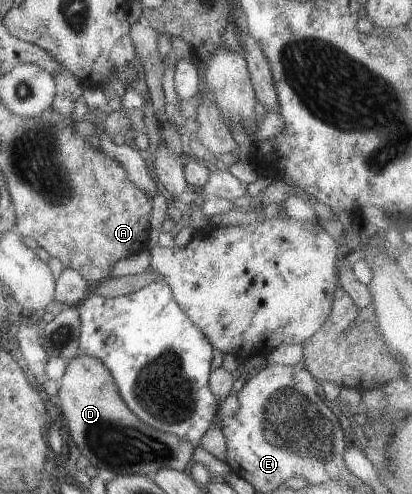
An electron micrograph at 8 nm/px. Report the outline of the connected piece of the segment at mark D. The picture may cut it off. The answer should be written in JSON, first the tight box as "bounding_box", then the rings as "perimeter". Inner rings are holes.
{"bounding_box":[57,355,195,475],"perimeter":[[[73,355],[57,386],[59,410],[65,418],[65,426],[93,470],[105,469],[113,475],[147,475],[160,468],[185,470],[195,448],[192,442],[152,429],[137,419],[119,396],[110,370],[98,358]]]}

